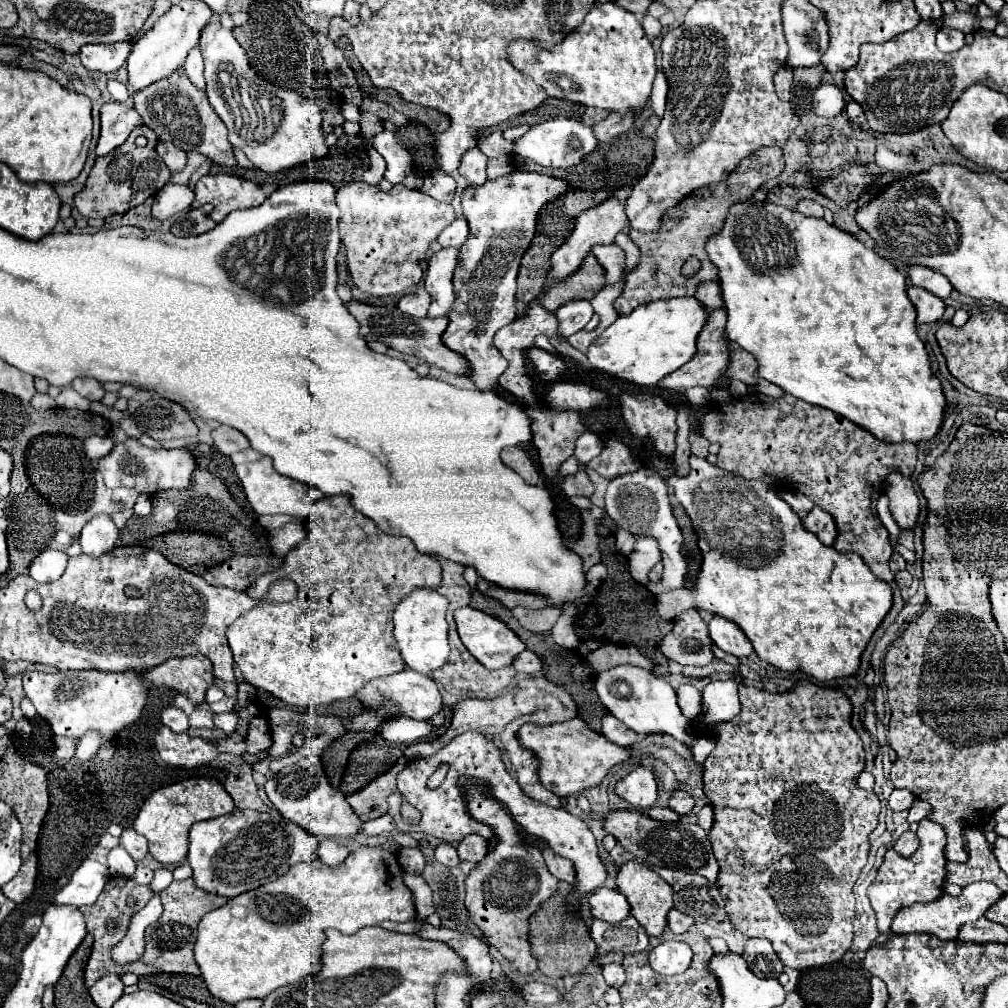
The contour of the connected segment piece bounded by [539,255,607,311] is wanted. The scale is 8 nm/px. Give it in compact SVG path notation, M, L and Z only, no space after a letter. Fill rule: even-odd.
M589 255L573 277L567 277L565 281L547 289L539 301L547 311L555 311L575 299L593 299L605 287L605 283L605 269L593 255Z

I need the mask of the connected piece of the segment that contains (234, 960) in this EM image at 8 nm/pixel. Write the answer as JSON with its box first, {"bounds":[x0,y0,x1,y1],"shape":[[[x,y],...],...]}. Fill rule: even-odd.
{"bounds":[195,847,417,1005],"shape":[[[359,847],[359,849],[353,849],[347,859],[337,865],[337,867],[329,867],[321,861],[309,861],[309,863],[297,863],[293,865],[293,869],[289,869],[289,873],[285,873],[283,877],[279,877],[277,881],[269,883],[269,885],[261,885],[261,889],[255,889],[255,891],[249,891],[249,893],[241,893],[233,899],[227,901],[227,905],[219,907],[219,909],[213,909],[209,911],[201,923],[199,923],[199,937],[197,937],[197,943],[195,943],[195,961],[197,965],[201,967],[201,975],[207,983],[207,989],[211,991],[213,997],[229,1003],[229,1005],[235,1005],[237,1001],[243,1001],[243,999],[265,999],[269,993],[277,991],[279,987],[285,987],[285,985],[291,985],[291,983],[299,983],[301,979],[309,977],[309,975],[315,975],[319,973],[321,969],[321,945],[325,943],[325,929],[329,927],[335,927],[337,931],[345,933],[345,935],[353,935],[357,933],[359,929],[367,927],[367,925],[379,925],[383,921],[397,921],[397,923],[405,923],[405,921],[411,921],[413,917],[417,915],[415,911],[415,895],[411,893],[411,889],[403,883],[403,869],[397,861],[397,855],[395,853],[389,853],[385,849],[375,849],[375,847]],[[387,859],[393,859],[393,873],[387,865]]]}

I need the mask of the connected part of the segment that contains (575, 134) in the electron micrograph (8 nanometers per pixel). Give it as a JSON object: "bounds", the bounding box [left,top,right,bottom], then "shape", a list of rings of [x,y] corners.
{"bounds":[513,117,597,167],"shape":[[[557,117],[557,119],[549,119],[545,123],[533,125],[523,137],[519,137],[515,141],[513,153],[523,159],[529,159],[537,165],[543,165],[543,167],[571,167],[571,165],[577,165],[595,147],[597,147],[597,139],[593,137],[591,127],[587,127],[575,119]]]}

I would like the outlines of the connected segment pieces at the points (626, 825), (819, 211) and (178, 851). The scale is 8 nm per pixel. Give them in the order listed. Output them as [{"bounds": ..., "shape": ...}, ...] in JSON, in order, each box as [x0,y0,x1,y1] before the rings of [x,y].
[{"bounds":[603,811,719,883],"shape":[[[615,811],[615,813],[607,815],[603,825],[613,837],[617,837],[617,841],[623,845],[625,851],[635,855],[643,863],[679,869],[679,871],[687,871],[687,873],[693,871],[711,883],[717,881],[717,873],[719,873],[717,859],[711,853],[711,843],[707,839],[707,833],[697,823],[687,823],[687,821],[661,823],[661,821],[649,819],[645,813]]]},{"bounds":[797,199,823,217],"shape":[[[807,199],[797,205],[797,211],[807,215],[807,217],[823,217],[823,207],[813,203],[813,201],[807,201]]]},{"bounds":[133,777,235,865],"shape":[[[191,777],[183,779],[179,783],[167,785],[163,789],[157,789],[151,793],[133,827],[137,833],[145,835],[149,841],[149,853],[163,865],[175,865],[181,863],[187,857],[187,845],[189,845],[189,827],[197,821],[205,819],[215,819],[219,815],[227,815],[235,811],[235,803],[231,795],[223,789],[221,783],[209,777]]]}]

